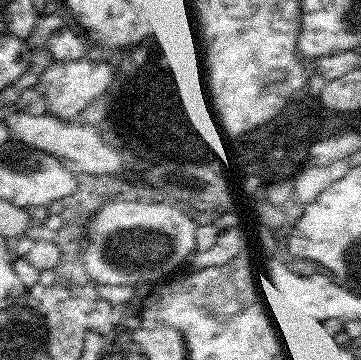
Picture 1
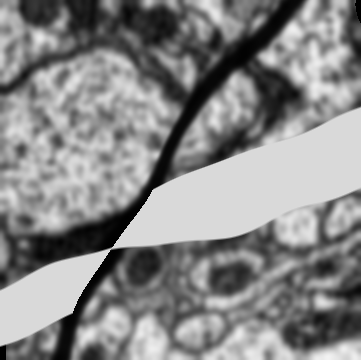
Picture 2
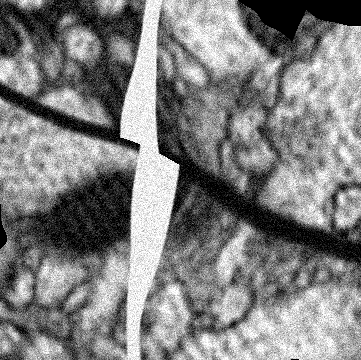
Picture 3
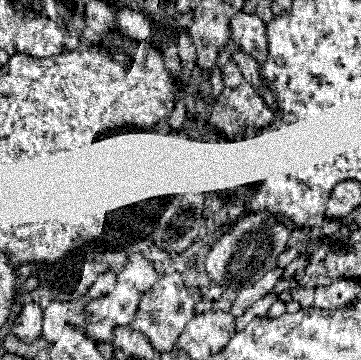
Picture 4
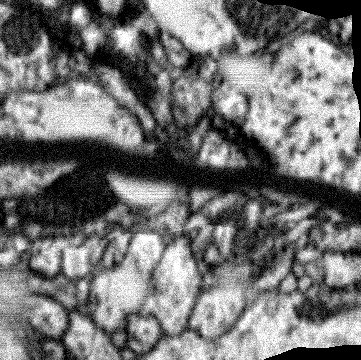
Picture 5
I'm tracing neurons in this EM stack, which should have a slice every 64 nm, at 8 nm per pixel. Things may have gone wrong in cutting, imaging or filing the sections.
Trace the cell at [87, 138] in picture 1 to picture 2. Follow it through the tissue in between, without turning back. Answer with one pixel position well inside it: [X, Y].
[84, 351]

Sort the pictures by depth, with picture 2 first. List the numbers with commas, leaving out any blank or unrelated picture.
2, 5, 4, 3, 1

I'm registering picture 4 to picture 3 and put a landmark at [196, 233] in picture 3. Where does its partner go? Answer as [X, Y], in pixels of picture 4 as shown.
[186, 232]

